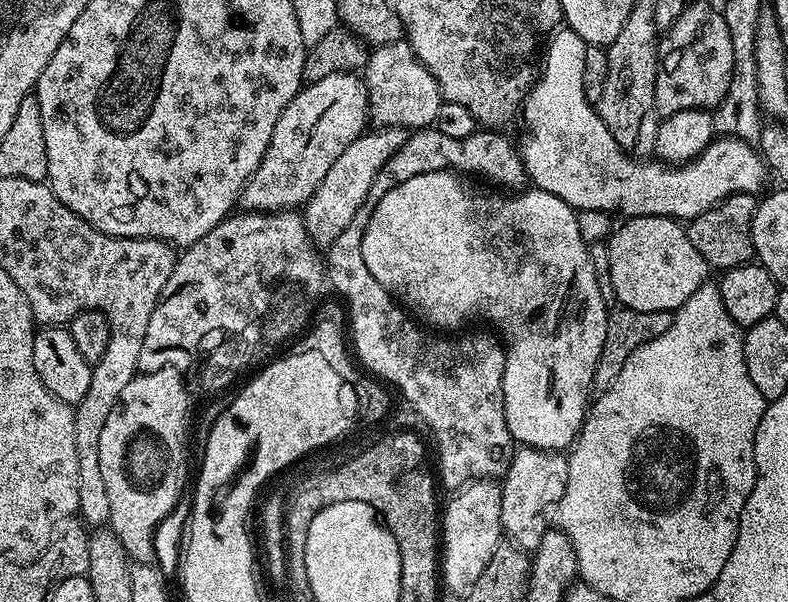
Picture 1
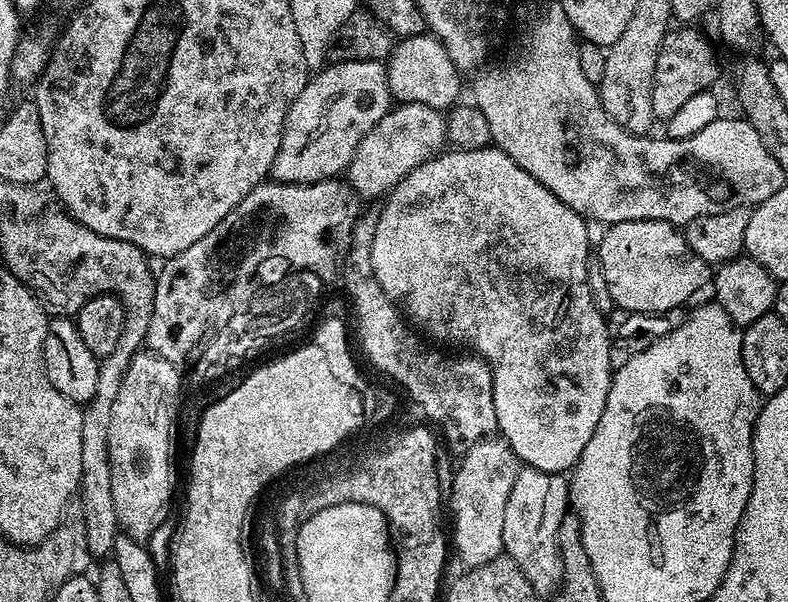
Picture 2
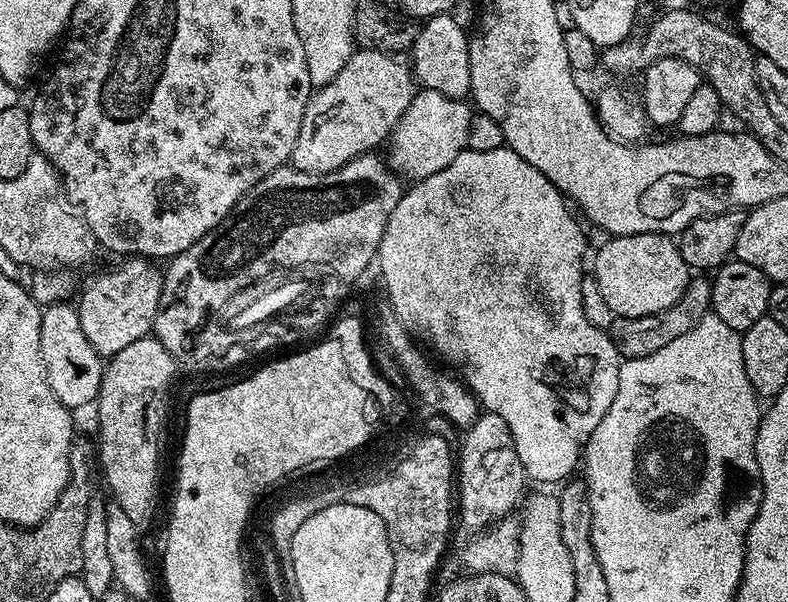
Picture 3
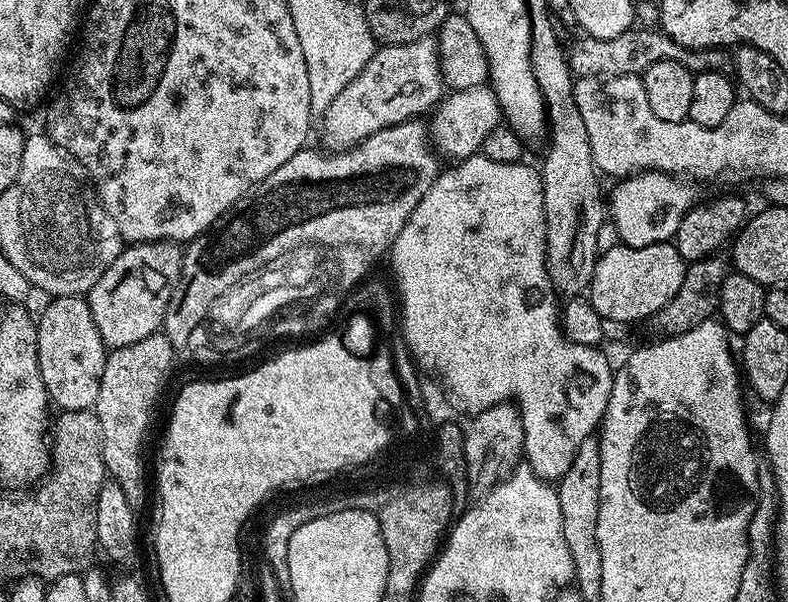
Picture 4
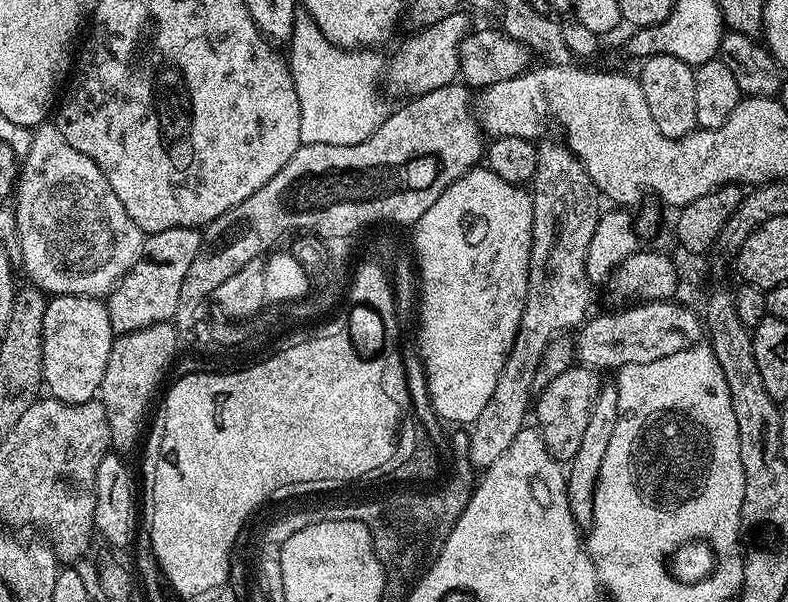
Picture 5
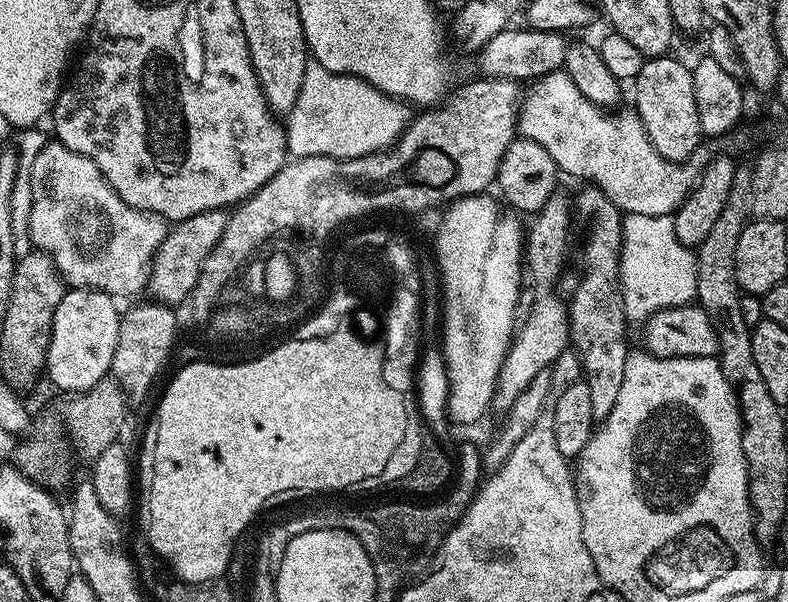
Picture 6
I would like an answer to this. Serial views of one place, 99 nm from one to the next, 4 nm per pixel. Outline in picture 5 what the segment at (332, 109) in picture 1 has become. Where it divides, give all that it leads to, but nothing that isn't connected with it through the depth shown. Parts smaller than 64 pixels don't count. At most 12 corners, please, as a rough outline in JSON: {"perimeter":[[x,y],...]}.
{"perimeter":[[467,11],[413,31],[386,68],[411,98],[460,76]]}

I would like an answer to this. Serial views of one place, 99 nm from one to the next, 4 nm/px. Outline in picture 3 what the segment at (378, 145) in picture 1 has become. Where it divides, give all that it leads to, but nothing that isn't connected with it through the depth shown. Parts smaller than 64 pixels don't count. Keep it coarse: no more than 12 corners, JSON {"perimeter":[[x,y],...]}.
{"perimeter":[[421,87],[386,141],[408,182],[468,147],[473,109]]}

